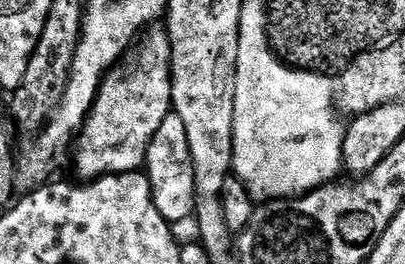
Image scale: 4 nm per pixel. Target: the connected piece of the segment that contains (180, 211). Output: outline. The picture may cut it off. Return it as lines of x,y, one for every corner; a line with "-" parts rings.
170,114
158,126
158,131
150,138
150,147
146,150
146,174
150,177
148,193
154,200
157,217
161,221
177,224
194,210
194,170
190,155
188,136
185,135
183,116

